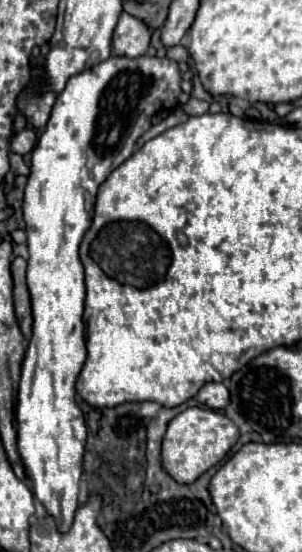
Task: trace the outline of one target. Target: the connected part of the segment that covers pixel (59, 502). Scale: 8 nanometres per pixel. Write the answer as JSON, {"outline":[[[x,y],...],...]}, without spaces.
{"outline":[[[109,56],[103,64],[97,64],[73,78],[69,78],[65,90],[57,96],[57,102],[53,106],[51,118],[45,126],[45,132],[41,134],[41,138],[37,140],[37,146],[33,148],[33,158],[31,158],[31,172],[29,172],[29,180],[25,186],[25,198],[23,198],[23,220],[25,220],[25,232],[27,232],[27,246],[29,246],[29,268],[27,268],[27,286],[29,286],[29,294],[31,294],[31,306],[33,306],[33,334],[25,352],[25,360],[21,366],[21,382],[19,382],[19,392],[17,392],[17,448],[25,466],[25,472],[33,484],[33,494],[35,498],[45,506],[47,514],[55,518],[57,522],[57,530],[63,534],[71,528],[73,524],[73,516],[77,512],[77,496],[79,496],[79,482],[81,482],[81,474],[83,474],[83,454],[85,454],[85,444],[87,444],[87,428],[85,428],[85,418],[83,412],[79,410],[79,406],[75,404],[75,380],[85,364],[87,352],[85,352],[85,326],[83,326],[83,302],[85,302],[85,282],[83,282],[83,266],[79,260],[79,244],[83,238],[83,232],[87,232],[87,228],[91,226],[91,216],[93,216],[93,206],[95,206],[95,196],[97,196],[97,188],[99,184],[123,162],[127,160],[127,156],[131,156],[137,138],[151,128],[151,124],[161,122],[163,118],[169,116],[169,112],[175,110],[177,104],[177,96],[181,94],[181,72],[177,68],[177,62],[169,60],[169,58],[153,58],[153,56],[141,56],[141,58],[125,58],[125,56]]]}

